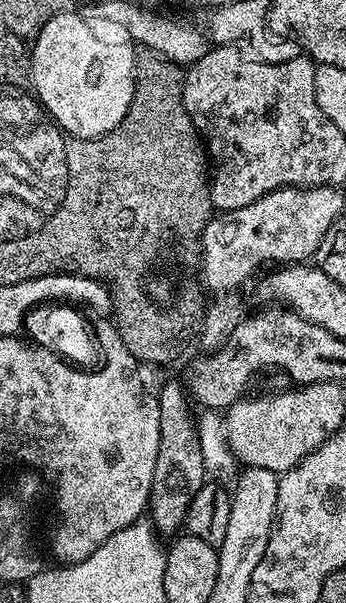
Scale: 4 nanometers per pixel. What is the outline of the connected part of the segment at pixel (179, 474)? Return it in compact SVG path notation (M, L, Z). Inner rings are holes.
M177 379L167 380L157 396L161 439L158 443L157 467L153 467L149 520L155 526L156 533L175 535L184 528L191 497L201 491L208 475L203 463L197 421L189 409L190 400L184 382L182 385Z

